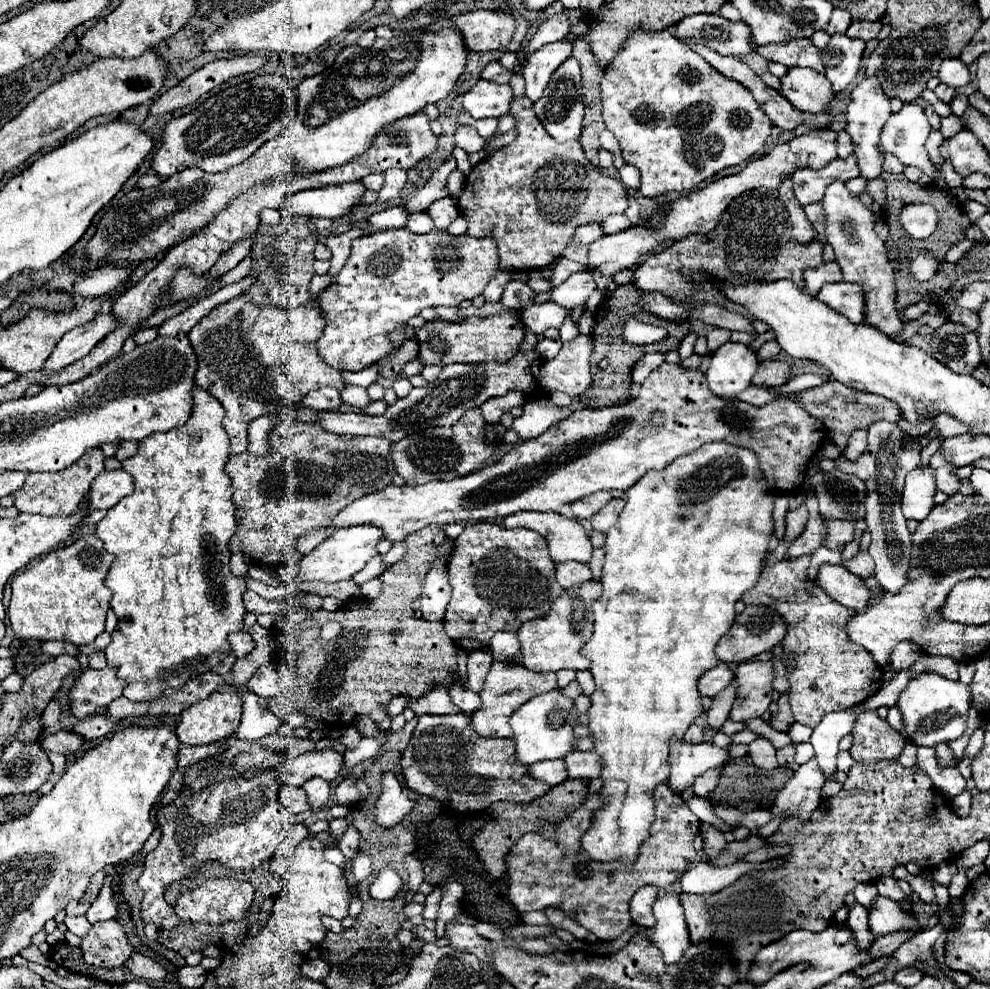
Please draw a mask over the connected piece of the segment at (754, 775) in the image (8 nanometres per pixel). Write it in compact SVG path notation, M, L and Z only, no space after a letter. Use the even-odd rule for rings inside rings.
M731 761L723 767L723 773L721 773L721 779L719 779L719 785L711 791L709 799L713 803L727 803L727 805L733 805L741 811L751 811L751 809L757 809L757 807L767 807L771 801L775 801L777 793L783 789L783 785L789 781L789 777L793 777L793 771L791 769L773 769L773 771L765 771L765 769L759 769L751 763L741 763L741 761Z

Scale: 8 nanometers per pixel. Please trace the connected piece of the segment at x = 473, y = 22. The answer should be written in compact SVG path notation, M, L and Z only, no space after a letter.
M469 11L449 19L463 31L469 51L505 51L517 25L515 17L505 11Z

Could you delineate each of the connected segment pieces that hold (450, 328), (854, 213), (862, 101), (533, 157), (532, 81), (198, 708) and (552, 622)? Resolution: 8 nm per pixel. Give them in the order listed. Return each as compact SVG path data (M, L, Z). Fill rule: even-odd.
M503 311L491 317L465 317L453 323L427 321L415 329L419 341L419 361L423 365L447 365L447 363L485 363L485 361L507 361L517 345L525 337L525 325L513 311Z
M833 181L823 197L825 211L825 237L835 251L835 261L841 265L843 281L857 283L865 295L865 323L885 333L887 337L897 337L903 331L903 321L899 319L895 307L895 283L893 267L889 265L885 243L879 239L875 229L875 217L869 207L865 207L859 195L851 193L843 181Z
M873 77L863 79L853 91L851 91L851 103L847 107L847 133L851 135L851 141L857 145L857 163L861 169L861 175L867 179L873 179L881 173L883 165L883 155L879 153L879 133L885 121L891 115L891 105L889 99L881 93L881 83Z
M527 97L513 99L511 113L517 119L517 139L477 163L465 179L465 187L457 199L459 207L463 209L463 215L469 221L467 235L489 237L497 241L501 269L539 271L555 263L555 259L563 255L565 245L569 243L579 225L599 223L613 213L625 213L625 209L629 207L629 193L621 181L605 175L601 169L589 163L579 141L557 143L535 117L533 103Z
M561 39L555 43L543 45L529 55L521 75L525 77L525 95L533 103L543 97L543 89L547 87L553 71L561 65L561 61L571 57L574 42L575 39Z
M213 693L181 713L177 737L183 745L209 745L235 733L243 701L237 693Z
M585 581L581 585L575 585L573 589L563 591L557 601L553 601L553 609L549 611L549 617L527 621L517 631L517 637L521 641L523 651L523 663L531 671L561 671L561 669L589 669L589 659L581 655L581 649L585 645L583 629L593 629L593 601L601 597L601 583L597 581Z

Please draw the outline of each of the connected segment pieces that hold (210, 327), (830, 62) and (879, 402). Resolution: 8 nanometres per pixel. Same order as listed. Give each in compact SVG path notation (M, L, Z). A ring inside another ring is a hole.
M239 295L231 301L217 305L187 333L199 365L195 373L195 385L209 391L225 407L223 427L231 439L231 453L247 451L249 445L247 427L253 419L299 405L299 401L309 393L309 389L325 385L333 385L337 389L345 387L341 373L325 365L325 361L317 357L317 349L313 343L299 343L293 341L289 333L283 333L283 327L287 323L289 323L289 311L275 305L255 305L247 295Z
M835 33L829 45L823 49L823 65L825 77L831 81L835 93L853 83L863 57L865 43L859 39L851 39L845 33Z
M827 381L821 387L795 393L795 397L797 397L797 401L801 401L801 405L805 405L805 409L809 413L813 413L813 417L823 421L823 425L827 427L827 431L831 435L831 441L839 447L841 455L843 455L843 451L847 447L849 435L855 429L867 429L867 425L877 421L877 417L885 417L887 421L893 421L893 423L903 419L901 409L899 409L899 405L895 401L891 401L887 397L881 397L881 395L873 395L873 393L851 389L847 385L841 385L839 381Z

